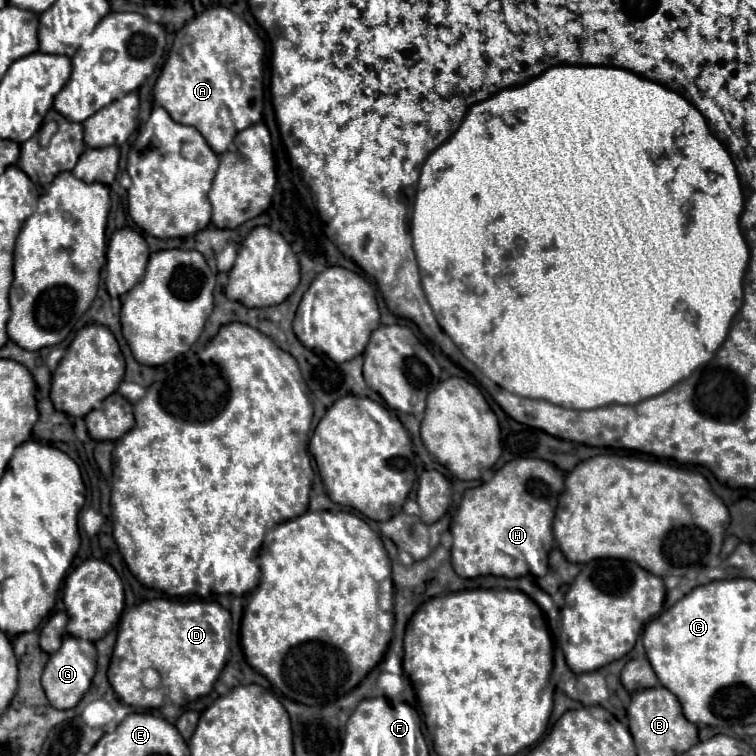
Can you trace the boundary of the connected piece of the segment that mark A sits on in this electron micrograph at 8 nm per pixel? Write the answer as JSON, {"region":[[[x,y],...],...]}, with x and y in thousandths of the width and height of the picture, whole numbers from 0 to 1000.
{"region":[[[294,8],[270,13],[257,26],[251,26],[241,40],[233,42],[228,66],[204,114],[204,138],[220,143],[233,161],[257,167],[286,204],[299,200],[313,201],[310,190],[312,177],[344,161],[347,156],[347,74],[349,56],[325,32],[325,26],[320,26],[317,21]]]}

